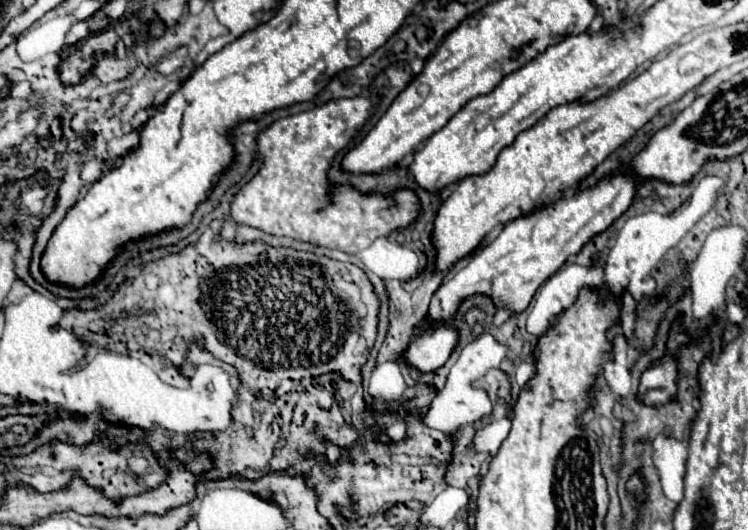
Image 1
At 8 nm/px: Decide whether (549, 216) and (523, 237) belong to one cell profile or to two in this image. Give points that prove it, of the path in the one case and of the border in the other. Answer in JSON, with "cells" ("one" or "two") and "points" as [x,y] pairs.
{"cells":"one","points":[[527,227]]}

